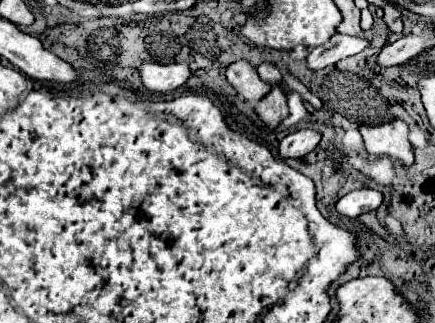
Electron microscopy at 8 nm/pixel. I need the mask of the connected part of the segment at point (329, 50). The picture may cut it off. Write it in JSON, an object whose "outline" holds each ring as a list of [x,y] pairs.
{"outline":[[[334,33],[328,43],[312,49],[310,55],[306,57],[306,61],[308,61],[310,69],[318,71],[318,69],[336,65],[340,59],[346,59],[350,55],[356,55],[356,53],[364,51],[368,45],[370,45],[370,37],[368,35],[354,37],[354,35]]]}

